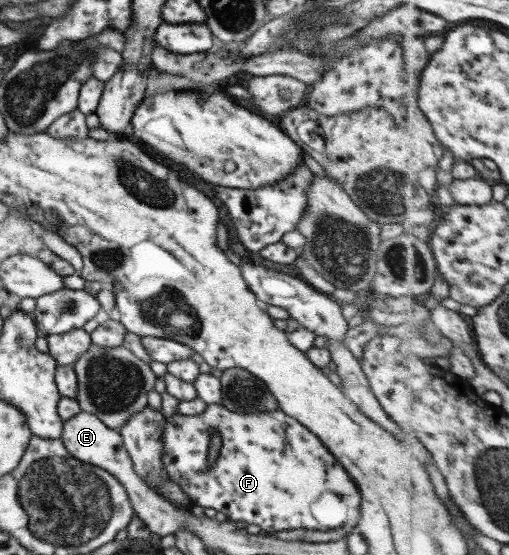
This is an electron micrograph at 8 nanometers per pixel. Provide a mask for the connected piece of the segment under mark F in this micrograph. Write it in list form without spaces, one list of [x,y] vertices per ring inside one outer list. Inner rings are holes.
[[[207,404],[206,409],[197,416],[164,416],[165,426],[162,433],[162,442],[166,451],[162,453],[162,462],[166,468],[167,476],[171,482],[174,482],[194,504],[200,504],[202,508],[214,508],[217,512],[226,514],[230,521],[242,520],[248,524],[256,524],[261,528],[263,534],[272,535],[282,530],[306,529],[319,530],[326,532],[334,529],[352,530],[360,519],[361,498],[356,484],[351,480],[350,474],[336,460],[336,457],[326,448],[326,445],[316,436],[305,428],[299,421],[287,416],[279,409],[274,412],[258,412],[254,414],[237,414],[227,410],[222,404]],[[211,430],[220,433],[222,437],[222,446],[218,452],[212,453],[210,439],[212,439]]]

